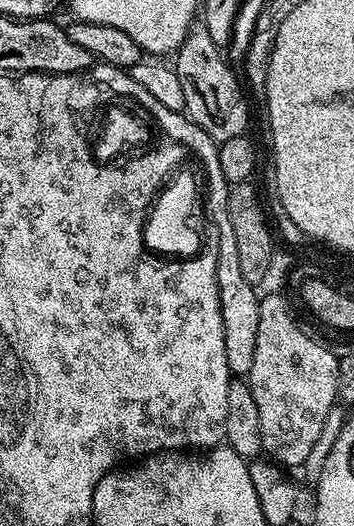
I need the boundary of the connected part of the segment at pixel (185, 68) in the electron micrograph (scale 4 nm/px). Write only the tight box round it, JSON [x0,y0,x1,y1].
[175,23,249,142]

